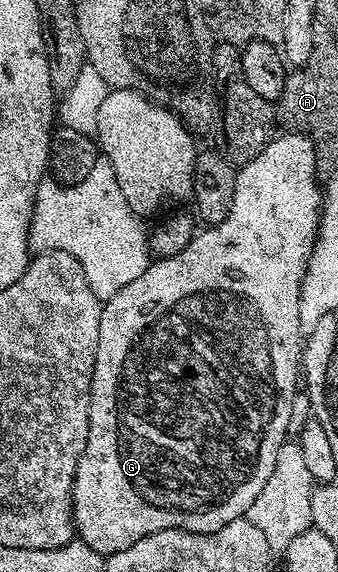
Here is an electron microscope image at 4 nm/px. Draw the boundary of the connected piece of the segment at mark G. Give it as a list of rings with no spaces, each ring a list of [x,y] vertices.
[[[284,132],[284,133],[288,133],[288,134],[284,134],[284,135],[282,135],[282,134],[283,134],[283,133],[281,133],[281,134],[280,134],[280,135],[279,135],[279,136],[276,136],[276,137],[273,137],[273,140],[272,140],[272,142],[271,142],[271,143],[270,143],[270,144],[266,144],[266,148],[262,148],[262,152],[258,152],[258,156],[254,156],[254,160],[250,160],[250,161],[249,161],[249,162],[247,162],[247,164],[246,164],[246,165],[245,165],[245,166],[242,166],[242,167],[239,167],[239,169],[237,169],[237,172],[236,172],[236,183],[235,183],[235,184],[234,184],[234,200],[233,200],[233,201],[232,201],[232,203],[231,203],[231,204],[230,204],[230,212],[229,212],[229,213],[228,213],[228,215],[227,215],[227,216],[226,216],[226,217],[224,217],[224,218],[223,218],[223,220],[222,220],[222,221],[221,221],[221,222],[217,222],[217,223],[215,223],[215,224],[212,224],[212,225],[209,225],[209,226],[208,226],[208,227],[207,227],[207,228],[204,228],[204,231],[202,231],[202,232],[201,232],[201,234],[200,234],[200,231],[199,231],[199,232],[196,232],[196,233],[193,233],[193,235],[192,235],[192,239],[191,239],[191,240],[190,240],[190,244],[189,244],[189,245],[188,245],[188,247],[186,247],[186,248],[185,248],[185,249],[184,249],[184,250],[183,250],[183,251],[182,251],[182,252],[178,252],[178,253],[177,253],[177,254],[175,254],[175,255],[174,255],[174,256],[170,256],[170,257],[169,257],[169,258],[162,258],[162,257],[157,257],[157,258],[156,258],[156,259],[155,259],[155,261],[153,261],[153,262],[152,262],[152,263],[151,263],[151,264],[150,264],[150,265],[149,265],[149,266],[148,266],[148,267],[147,267],[147,268],[146,268],[146,272],[142,272],[142,273],[141,273],[141,274],[140,274],[140,275],[139,275],[139,276],[138,276],[138,280],[130,280],[130,284],[126,284],[126,288],[122,288],[122,289],[121,289],[121,290],[120,290],[120,291],[119,291],[119,292],[117,292],[117,293],[116,293],[116,295],[114,295],[114,297],[112,297],[112,298],[109,298],[109,299],[107,299],[107,301],[105,301],[105,302],[104,302],[104,303],[103,303],[103,306],[102,306],[102,309],[101,309],[101,312],[100,312],[100,323],[99,323],[99,324],[98,324],[98,352],[97,352],[97,353],[96,353],[96,359],[95,359],[95,360],[94,360],[94,376],[93,376],[93,377],[92,377],[92,391],[91,391],[91,392],[90,392],[90,428],[89,428],[89,429],[88,429],[88,435],[87,435],[87,436],[86,436],[86,444],[85,444],[85,445],[84,445],[84,451],[83,451],[83,452],[82,452],[82,456],[81,456],[81,457],[80,457],[80,459],[79,459],[79,460],[78,460],[78,468],[77,468],[77,469],[76,469],[76,475],[75,475],[75,476],[74,476],[74,488],[73,488],[73,489],[72,489],[72,524],[73,524],[73,527],[74,527],[74,530],[75,530],[75,533],[76,533],[76,534],[77,534],[77,535],[78,535],[78,538],[79,538],[79,541],[81,541],[81,542],[84,542],[84,543],[85,543],[85,544],[86,544],[86,545],[88,545],[88,546],[89,546],[89,547],[90,547],[90,548],[94,548],[94,552],[98,552],[98,553],[99,553],[99,554],[102,554],[102,555],[105,555],[105,556],[107,556],[107,555],[109,555],[109,554],[117,554],[117,553],[118,553],[118,552],[122,552],[122,548],[130,548],[130,544],[138,544],[138,540],[142,540],[142,539],[143,539],[143,538],[145,538],[145,537],[146,537],[146,536],[150,536],[150,535],[151,535],[151,534],[153,534],[153,533],[154,533],[154,532],[162,532],[162,531],[163,531],[163,530],[189,530],[189,531],[190,531],[190,532],[194,532],[194,533],[195,533],[195,534],[209,534],[209,533],[210,533],[210,532],[218,532],[218,528],[226,528],[226,524],[230,524],[230,520],[238,520],[238,519],[239,519],[239,518],[242,518],[242,517],[245,517],[245,515],[247,515],[247,512],[248,512],[248,509],[249,509],[249,508],[250,508],[250,504],[254,504],[254,500],[258,500],[258,492],[262,492],[262,487],[263,487],[263,486],[264,486],[264,485],[265,485],[265,484],[266,484],[266,480],[270,480],[270,472],[274,472],[274,460],[278,460],[278,448],[279,448],[279,447],[280,447],[280,445],[281,445],[281,444],[283,444],[283,443],[284,443],[284,441],[286,441],[286,439],[287,439],[287,438],[288,438],[288,437],[289,437],[289,434],[288,434],[288,425],[290,425],[290,424],[291,424],[291,422],[292,422],[292,401],[294,401],[294,400],[295,400],[295,398],[296,398],[296,386],[297,386],[297,390],[298,390],[298,375],[299,375],[299,374],[300,374],[300,373],[301,373],[301,370],[302,370],[302,355],[303,355],[303,353],[304,353],[304,343],[305,343],[305,341],[306,341],[306,338],[305,338],[305,335],[304,335],[304,334],[303,334],[303,333],[302,333],[302,331],[301,331],[301,329],[300,329],[300,317],[299,317],[299,316],[298,316],[298,304],[299,304],[299,303],[300,303],[300,293],[301,293],[301,292],[302,292],[302,280],[303,280],[303,279],[304,279],[304,277],[305,277],[305,276],[306,276],[306,272],[307,272],[307,271],[308,271],[308,261],[309,261],[309,260],[310,260],[310,256],[311,256],[311,255],[312,255],[312,249],[313,249],[313,248],[314,248],[314,244],[315,244],[315,243],[316,243],[316,234],[317,234],[317,233],[318,233],[318,232],[319,232],[319,230],[320,230],[320,211],[321,211],[321,209],[322,209],[322,186],[321,186],[321,183],[319,183],[319,184],[318,184],[318,183],[316,183],[316,150],[315,150],[315,148],[314,148],[314,147],[312,147],[312,145],[314,145],[314,142],[313,142],[313,139],[312,139],[312,138],[311,138],[311,137],[309,137],[309,135],[307,135],[307,134],[301,134],[301,133],[299,133],[299,132]]]

